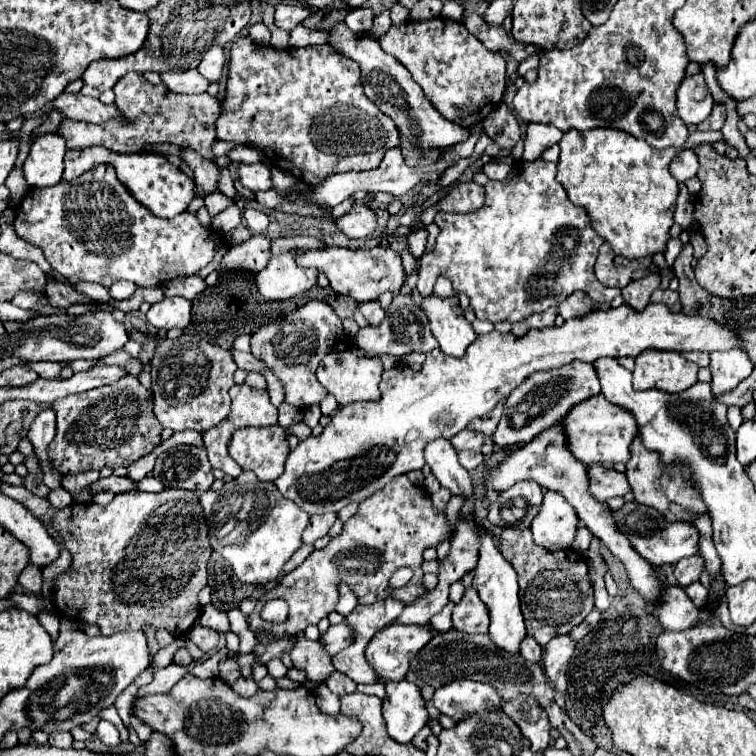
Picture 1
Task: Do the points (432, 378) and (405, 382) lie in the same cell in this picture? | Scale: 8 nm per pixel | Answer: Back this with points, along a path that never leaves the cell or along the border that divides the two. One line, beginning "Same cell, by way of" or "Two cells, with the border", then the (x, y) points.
Same cell, by way of (419, 379)

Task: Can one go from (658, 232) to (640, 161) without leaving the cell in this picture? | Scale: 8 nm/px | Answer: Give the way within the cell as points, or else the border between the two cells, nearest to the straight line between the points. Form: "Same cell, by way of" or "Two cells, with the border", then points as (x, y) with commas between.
Same cell, by way of (641, 219), (644, 188)

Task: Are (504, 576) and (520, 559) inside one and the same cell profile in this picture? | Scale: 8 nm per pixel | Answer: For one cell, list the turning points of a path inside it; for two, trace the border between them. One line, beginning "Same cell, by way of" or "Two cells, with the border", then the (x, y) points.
Two cells, with the border (499, 549), (502, 556), (514, 567), (517, 574), (519, 599), (522, 612), (524, 613), (528, 636)

